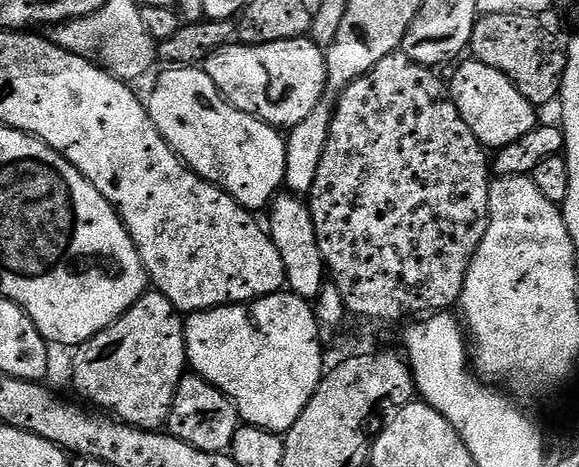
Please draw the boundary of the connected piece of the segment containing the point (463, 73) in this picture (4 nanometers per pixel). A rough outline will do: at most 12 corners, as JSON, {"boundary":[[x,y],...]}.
{"boundary":[[474,59],[449,77],[451,102],[488,150],[535,129],[536,106]]}

